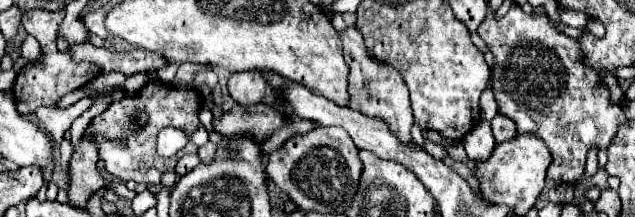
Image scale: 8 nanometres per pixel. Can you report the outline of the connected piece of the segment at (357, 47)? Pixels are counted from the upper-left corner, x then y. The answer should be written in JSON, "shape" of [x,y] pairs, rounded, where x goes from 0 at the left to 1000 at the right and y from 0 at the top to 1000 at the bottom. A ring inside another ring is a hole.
{"shape":[[[545,129],[542,147],[532,147],[532,166],[539,184],[542,276],[551,313],[551,350],[548,350],[551,470],[548,470],[548,488],[554,507],[580,525],[586,544],[605,553],[630,664],[639,664],[639,673],[649,664],[646,590],[652,571],[652,544],[649,544],[649,498],[646,498],[646,452],[643,452],[643,396],[636,396],[630,332],[617,323],[617,304],[605,304],[602,286],[592,286],[589,267],[580,267],[580,249],[573,249],[570,157],[561,129]]]}

